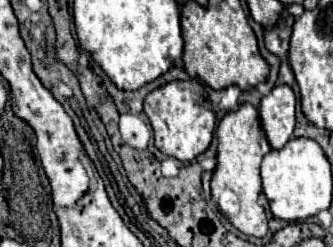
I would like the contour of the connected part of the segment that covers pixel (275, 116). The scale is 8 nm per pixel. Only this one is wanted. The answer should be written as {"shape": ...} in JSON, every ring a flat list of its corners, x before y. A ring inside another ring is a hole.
{"shape":[[274,86,258,106,262,130,272,148,282,148,290,138,296,124,296,96,290,86]]}

